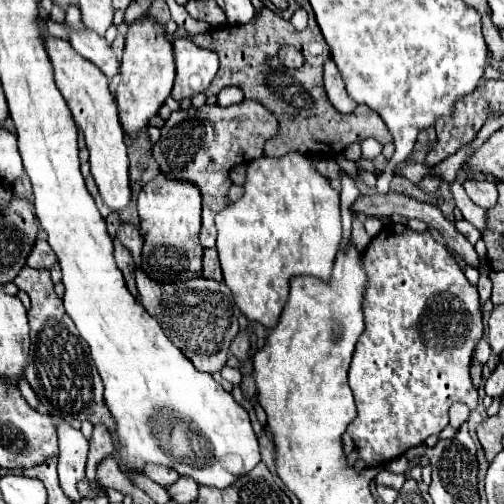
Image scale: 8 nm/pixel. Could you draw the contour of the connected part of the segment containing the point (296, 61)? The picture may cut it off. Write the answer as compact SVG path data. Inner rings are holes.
M282 47L280 49L280 61L286 65L286 67L300 67L302 65L302 55L294 49L294 47Z

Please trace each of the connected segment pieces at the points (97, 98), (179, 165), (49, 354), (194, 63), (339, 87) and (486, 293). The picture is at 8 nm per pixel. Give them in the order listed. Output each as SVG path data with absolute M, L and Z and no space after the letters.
M46 35L42 39L44 39L44 49L54 67L56 85L72 111L76 127L84 133L86 147L90 151L90 173L98 185L98 191L100 191L106 207L112 213L122 213L130 203L128 155L126 155L124 131L118 121L116 103L108 89L108 79L94 63L80 57L68 41L52 37L52 35Z
M244 99L240 105L204 105L200 109L174 111L162 127L160 139L154 143L154 157L160 169L178 179L196 183L202 189L202 231L200 245L210 249L216 245L214 217L226 207L226 191L232 185L228 171L246 161L244 153L264 155L264 143L278 135L278 119L262 103Z
M28 265L14 279L18 289L26 291L32 307L28 311L30 321L30 361L26 365L26 381L42 401L44 409L56 419L90 421L92 425L104 423L114 435L114 419L104 403L104 385L100 373L90 357L88 345L78 335L74 321L66 315L62 299L54 293L50 269L30 269Z
M184 37L174 41L174 61L176 81L172 97L176 101L204 93L218 73L218 55L212 49L202 49Z
M326 61L324 65L324 89L328 93L330 103L340 111L340 113L352 113L356 109L356 101L348 97L344 81L340 77L338 67L334 61Z
M480 275L480 281L478 281L476 287L478 287L480 305L483 306L490 299L490 295L492 295L492 281L490 281L490 277L488 275Z

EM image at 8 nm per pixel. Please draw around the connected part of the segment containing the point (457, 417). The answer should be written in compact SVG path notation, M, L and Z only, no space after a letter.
M454 403L450 407L450 425L456 427L456 429L460 429L462 423L468 419L468 415L470 415L470 409L464 409L460 403Z

